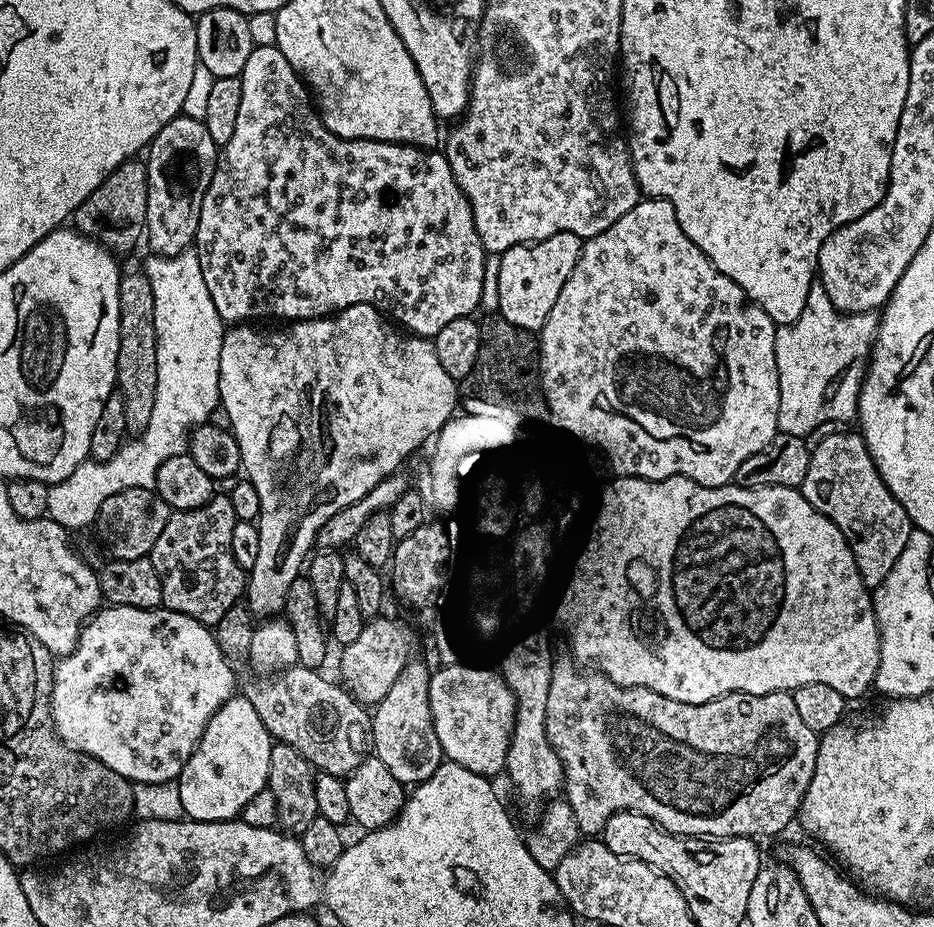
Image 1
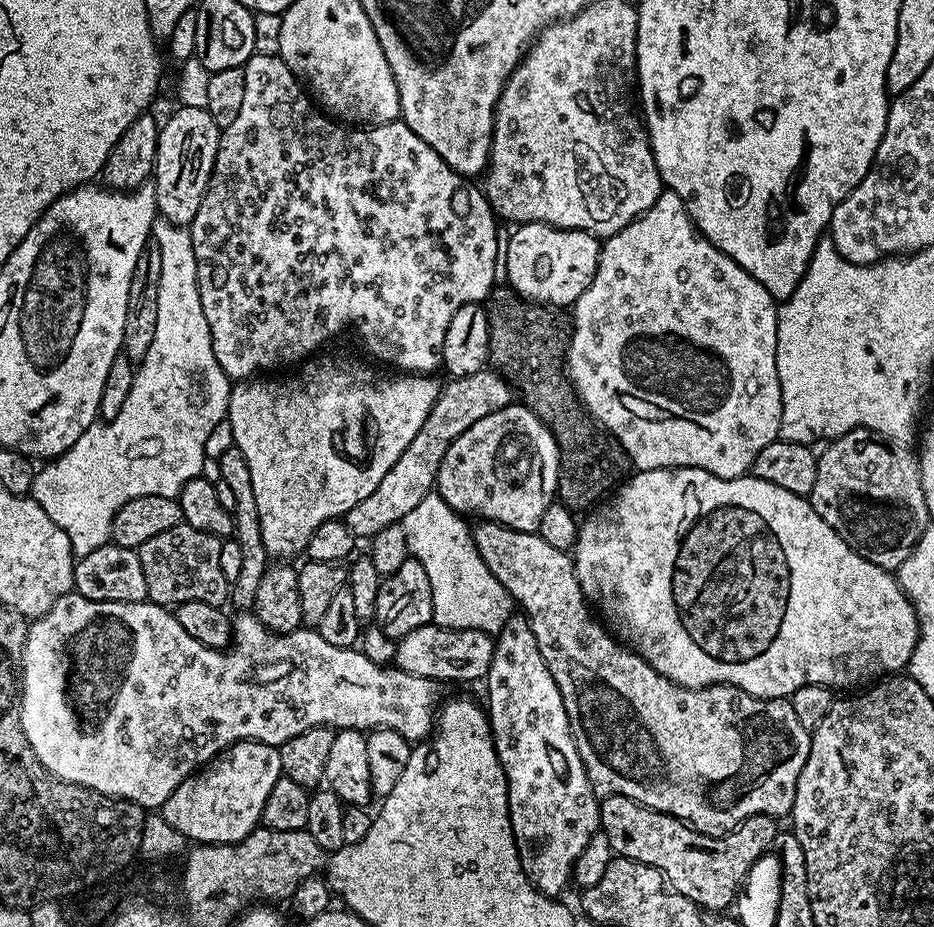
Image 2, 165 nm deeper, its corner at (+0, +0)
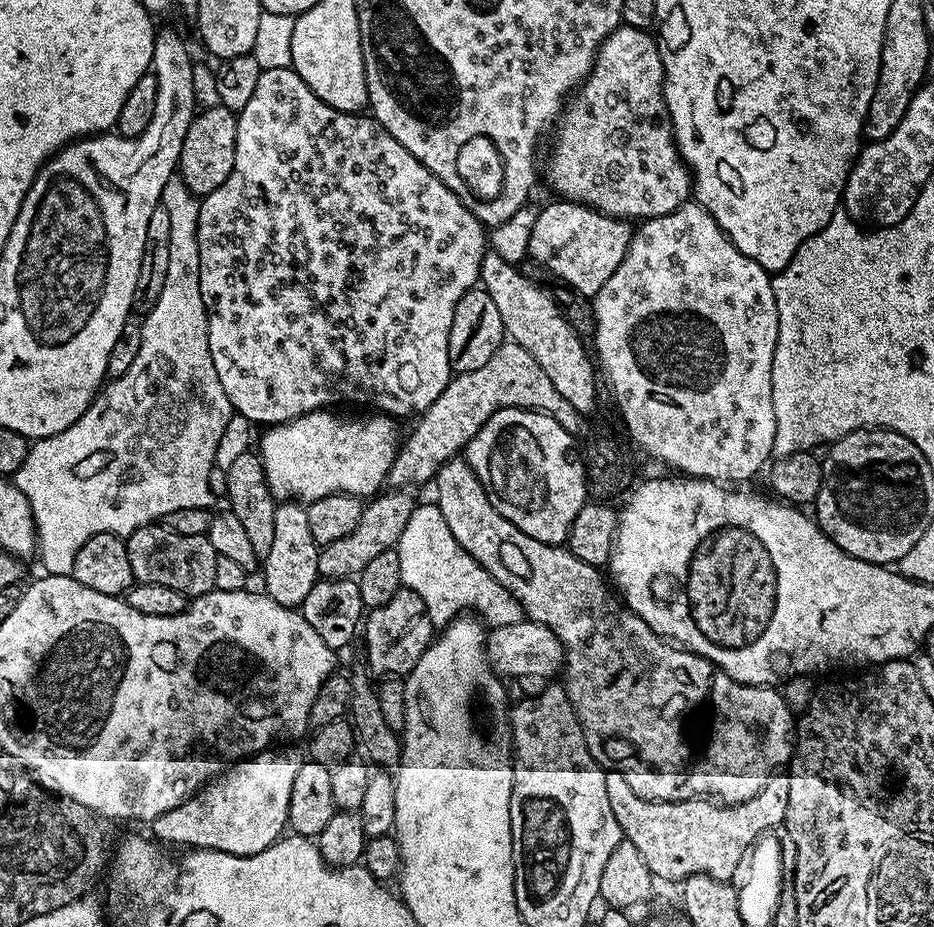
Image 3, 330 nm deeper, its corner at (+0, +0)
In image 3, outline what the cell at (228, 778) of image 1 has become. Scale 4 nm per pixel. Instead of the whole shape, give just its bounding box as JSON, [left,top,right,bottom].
[151,746,306,856]

